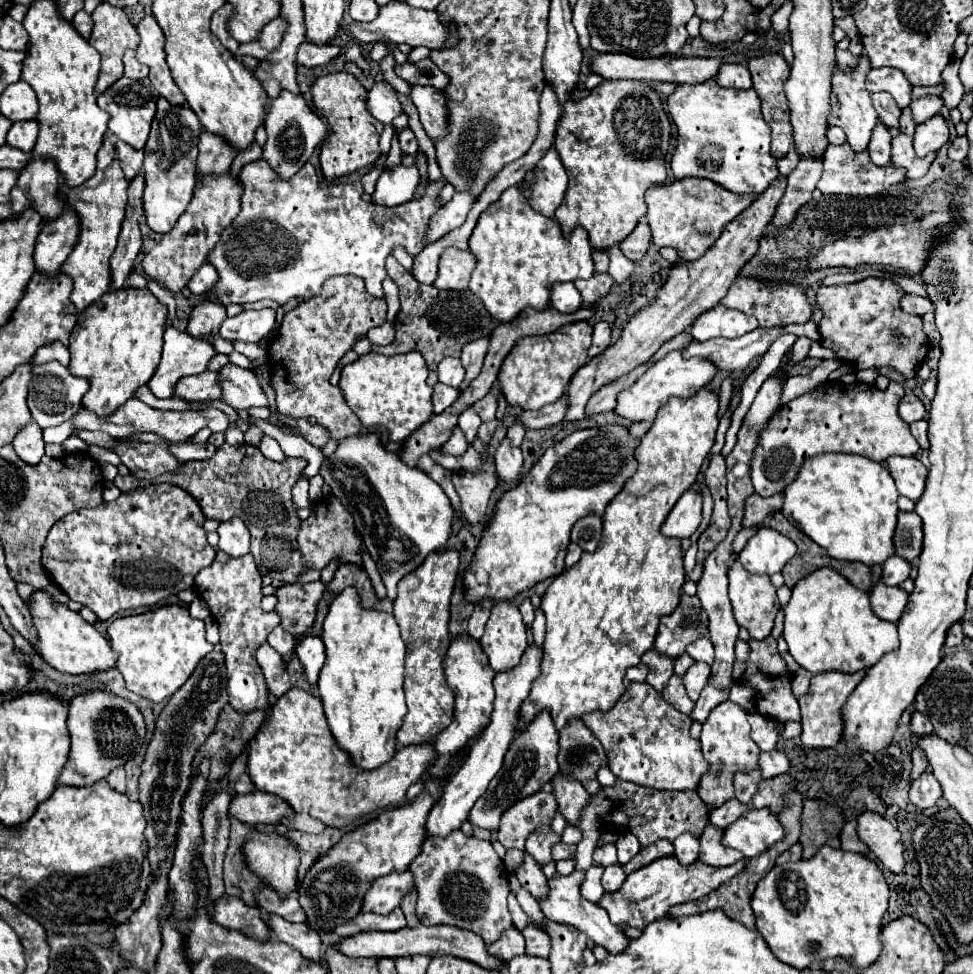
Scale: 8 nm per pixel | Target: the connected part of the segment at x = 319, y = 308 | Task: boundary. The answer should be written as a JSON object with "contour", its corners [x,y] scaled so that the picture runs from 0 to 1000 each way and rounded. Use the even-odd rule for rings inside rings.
{"contour":[[[344,283],[332,292],[332,300],[316,312],[307,312],[293,322],[283,349],[276,355],[276,376],[281,380],[279,396],[285,405],[285,419],[293,427],[316,429],[338,439],[340,450],[353,452],[373,441],[369,429],[359,419],[348,398],[342,398],[338,388],[346,378],[348,368],[361,359],[369,345],[392,335],[398,324],[398,310],[381,304],[373,296],[373,287],[365,283]]]}

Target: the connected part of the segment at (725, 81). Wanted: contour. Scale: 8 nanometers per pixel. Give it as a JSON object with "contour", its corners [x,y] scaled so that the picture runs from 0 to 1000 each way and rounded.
{"contour":[[[743,66],[737,74],[737,86],[745,90],[772,90],[772,76],[766,66]]]}

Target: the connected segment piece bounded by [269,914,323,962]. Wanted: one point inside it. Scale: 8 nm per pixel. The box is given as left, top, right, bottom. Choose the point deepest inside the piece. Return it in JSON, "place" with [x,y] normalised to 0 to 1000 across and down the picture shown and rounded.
{"place":[314,965]}

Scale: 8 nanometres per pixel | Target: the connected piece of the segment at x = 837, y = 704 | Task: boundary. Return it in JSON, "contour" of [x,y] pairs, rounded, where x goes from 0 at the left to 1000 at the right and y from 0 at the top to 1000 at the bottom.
{"contour":[[[844,690],[834,696],[834,706],[829,715],[821,719],[823,723],[823,762],[829,768],[854,768],[858,766],[868,749],[868,739],[866,739],[866,723],[875,715],[875,710],[881,706],[881,702],[887,698],[889,690]]]}

